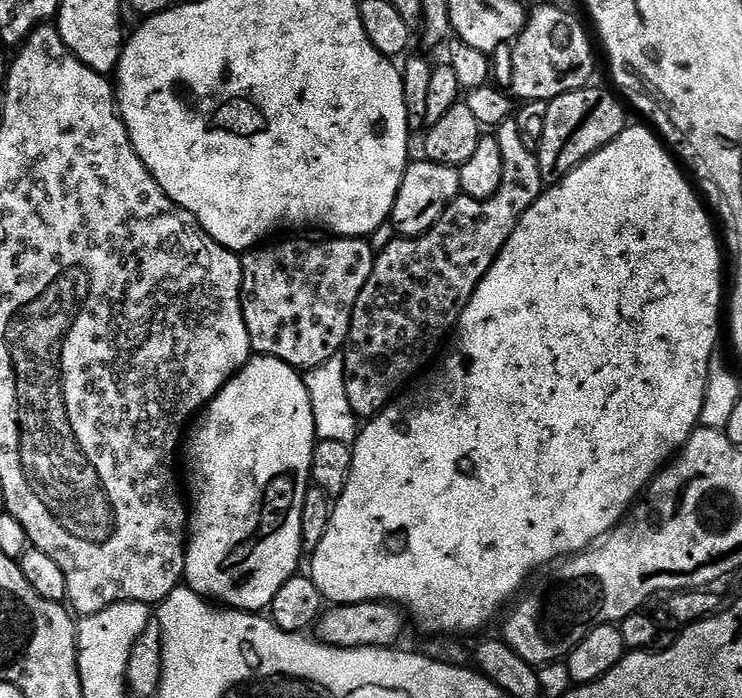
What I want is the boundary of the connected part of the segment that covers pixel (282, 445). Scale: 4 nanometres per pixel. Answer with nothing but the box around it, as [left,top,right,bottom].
[182,354,317,614]

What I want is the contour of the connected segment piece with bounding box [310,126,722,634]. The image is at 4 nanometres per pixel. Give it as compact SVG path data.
M625 127L624 135L614 138L602 150L598 150L591 158L581 162L574 171L566 174L557 184L545 187L544 192L534 202L534 206L530 206L530 210L526 210L526 214L522 214L514 234L510 234L506 246L502 246L498 258L492 263L490 270L486 270L482 282L478 282L470 302L462 310L460 320L456 323L454 329L454 336L457 336L457 340L452 344L452 353L444 360L444 368L434 369L435 367L433 367L423 377L425 380L413 392L405 391L403 394L397 395L383 412L371 417L361 427L360 435L357 436L355 444L352 445L350 482L346 482L346 490L342 490L342 494L335 497L332 521L330 526L326 526L326 538L322 538L322 542L318 542L318 550L311 553L310 556L310 560L312 560L310 575L325 601L339 606L342 604L357 604L367 600L387 600L395 602L401 609L407 610L409 613L412 611L416 615L417 622L425 628L425 633L462 634L458 632L476 632L479 628L486 627L496 615L498 615L497 617L501 615L502 609L505 607L504 600L509 599L508 601L511 601L537 570L543 569L553 562L559 562L569 556L574 556L578 552L586 552L593 544L603 540L624 519L630 506L637 503L641 493L656 479L657 472L661 471L679 453L680 449L684 447L684 443L696 431L702 414L702 398L706 394L706 378L708 377L710 358L718 350L716 339L720 336L720 328L722 332L720 244L716 241L716 232L712 229L712 220L708 217L707 210L700 205L695 190L688 185L687 178L680 173L681 165L677 163L673 153L663 143L660 143L661 145L656 144L657 137L655 135L652 135L653 137L648 136L649 129L645 128Z

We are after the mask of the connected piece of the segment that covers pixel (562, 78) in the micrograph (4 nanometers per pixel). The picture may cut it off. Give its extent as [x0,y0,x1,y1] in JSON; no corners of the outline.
[511,4,596,101]

